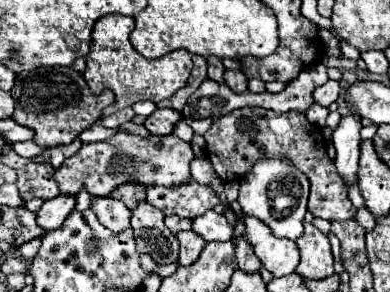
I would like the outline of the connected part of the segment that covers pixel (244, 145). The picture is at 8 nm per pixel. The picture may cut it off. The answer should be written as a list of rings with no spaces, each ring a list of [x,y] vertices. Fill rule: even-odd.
[[[243,107],[233,113],[227,113],[225,117],[217,119],[209,131],[205,133],[207,141],[207,159],[211,161],[217,177],[227,183],[233,179],[241,179],[247,171],[249,165],[259,155],[283,155],[301,169],[311,181],[311,215],[321,217],[327,221],[335,219],[351,219],[355,217],[357,209],[347,197],[345,181],[337,175],[335,163],[327,155],[327,143],[321,135],[321,129],[317,125],[311,125],[305,117],[305,113],[273,113],[267,109],[253,109],[253,107]]]

